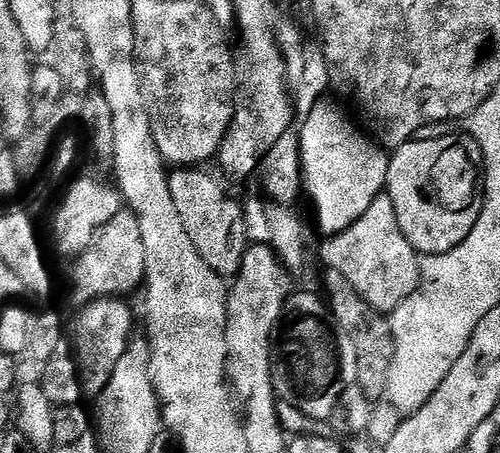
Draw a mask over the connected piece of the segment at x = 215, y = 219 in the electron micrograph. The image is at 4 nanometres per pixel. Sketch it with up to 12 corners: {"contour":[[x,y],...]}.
{"contour":[[201,168],[169,187],[183,228],[220,278],[250,245],[242,203]]}

